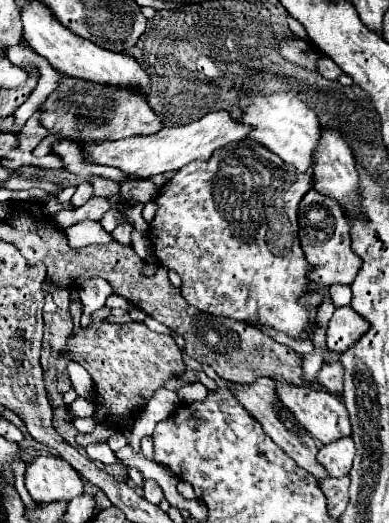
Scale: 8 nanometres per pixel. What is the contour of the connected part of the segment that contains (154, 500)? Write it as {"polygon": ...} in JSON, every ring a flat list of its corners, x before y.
{"polygon":[[145,480,143,496,145,496,151,504,155,504,155,506,159,506,159,502,163,502,163,500,165,500,165,494,163,494,161,486,159,486,157,482,153,482,153,480]]}

